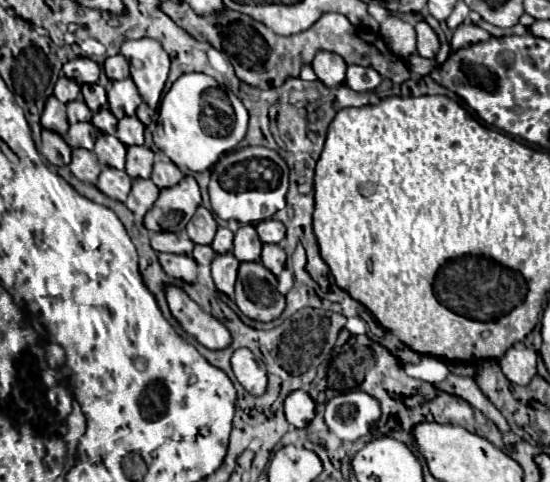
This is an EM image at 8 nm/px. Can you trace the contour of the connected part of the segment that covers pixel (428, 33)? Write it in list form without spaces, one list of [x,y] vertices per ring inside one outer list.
[[[425,21],[417,23],[415,31],[417,31],[417,53],[421,57],[433,59],[437,55],[437,51],[439,51],[439,39],[437,39],[435,31]]]

